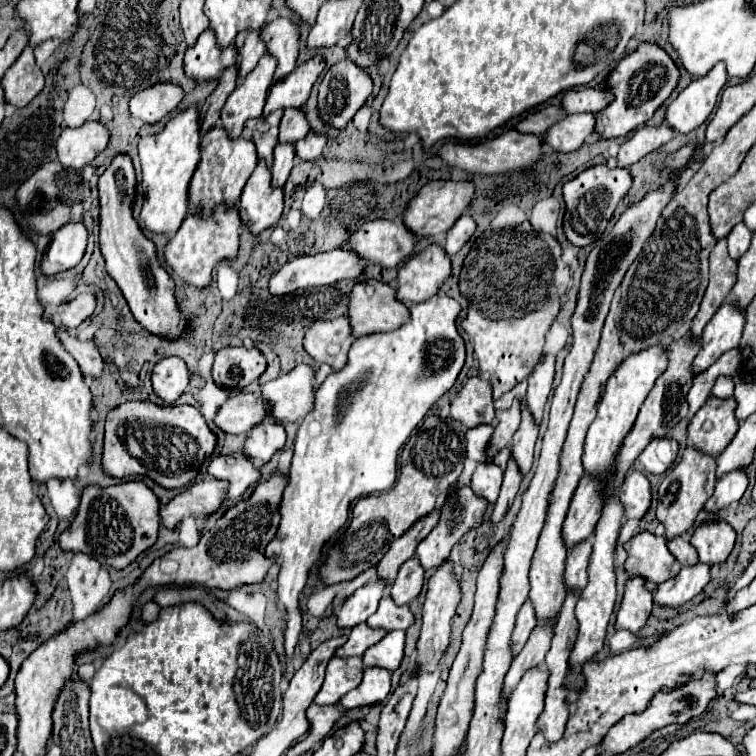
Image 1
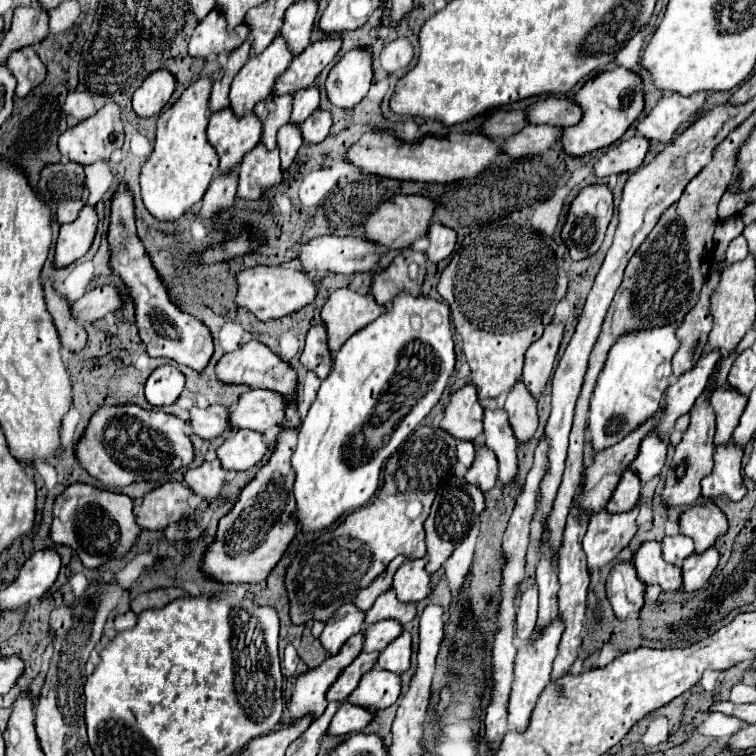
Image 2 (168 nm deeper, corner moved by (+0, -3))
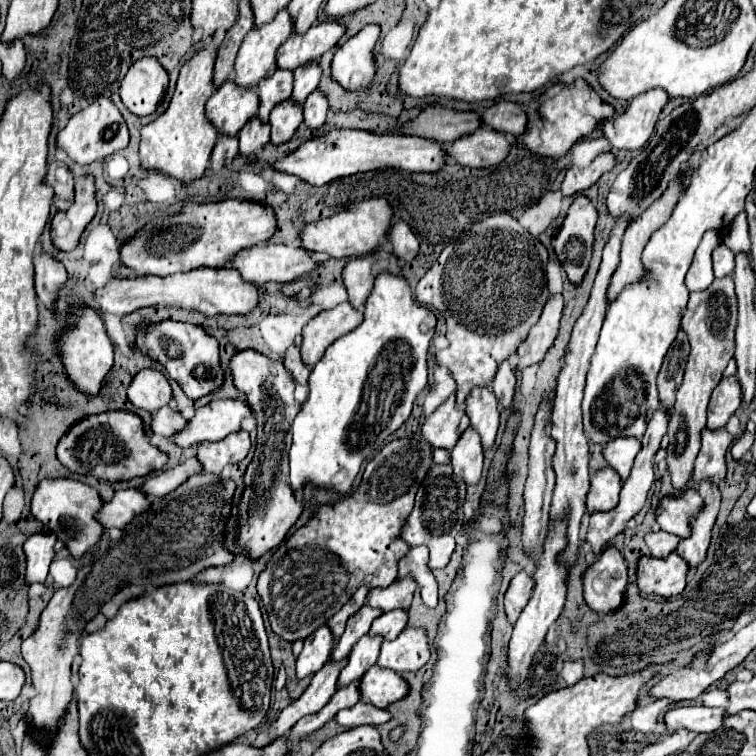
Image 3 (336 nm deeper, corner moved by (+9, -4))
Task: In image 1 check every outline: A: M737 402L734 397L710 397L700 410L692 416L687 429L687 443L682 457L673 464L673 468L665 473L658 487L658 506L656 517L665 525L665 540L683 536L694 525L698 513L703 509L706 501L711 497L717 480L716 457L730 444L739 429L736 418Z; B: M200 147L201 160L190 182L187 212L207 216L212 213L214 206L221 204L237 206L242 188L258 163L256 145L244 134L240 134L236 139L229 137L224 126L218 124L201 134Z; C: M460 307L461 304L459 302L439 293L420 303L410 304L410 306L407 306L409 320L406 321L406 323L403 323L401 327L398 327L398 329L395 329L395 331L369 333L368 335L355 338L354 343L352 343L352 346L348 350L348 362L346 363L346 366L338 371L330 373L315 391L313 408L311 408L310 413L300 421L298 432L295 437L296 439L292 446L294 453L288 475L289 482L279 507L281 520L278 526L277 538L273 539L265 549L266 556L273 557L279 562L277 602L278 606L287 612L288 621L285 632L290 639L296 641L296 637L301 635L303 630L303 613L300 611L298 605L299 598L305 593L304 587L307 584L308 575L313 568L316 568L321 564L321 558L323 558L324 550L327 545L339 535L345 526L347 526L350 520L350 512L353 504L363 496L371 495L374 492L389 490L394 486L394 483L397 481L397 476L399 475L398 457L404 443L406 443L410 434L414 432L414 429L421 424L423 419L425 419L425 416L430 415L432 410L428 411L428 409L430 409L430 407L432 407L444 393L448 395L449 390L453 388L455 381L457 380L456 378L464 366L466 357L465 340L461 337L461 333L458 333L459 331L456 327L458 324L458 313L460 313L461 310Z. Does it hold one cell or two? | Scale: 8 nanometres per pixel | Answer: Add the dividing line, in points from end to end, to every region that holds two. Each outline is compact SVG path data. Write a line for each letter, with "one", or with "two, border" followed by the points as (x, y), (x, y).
A: two, border (689, 445), (709, 453), (715, 458)
B: one
C: one

